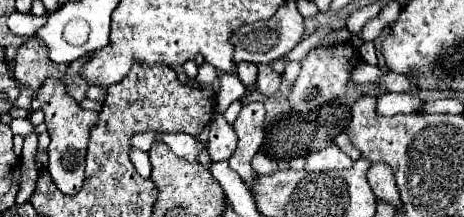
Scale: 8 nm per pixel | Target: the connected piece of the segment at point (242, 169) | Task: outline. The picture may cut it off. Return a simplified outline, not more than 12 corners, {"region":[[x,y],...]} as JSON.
{"region":[[249,102],[233,122],[239,136],[229,166],[253,192],[251,158],[265,138],[265,106]]}

